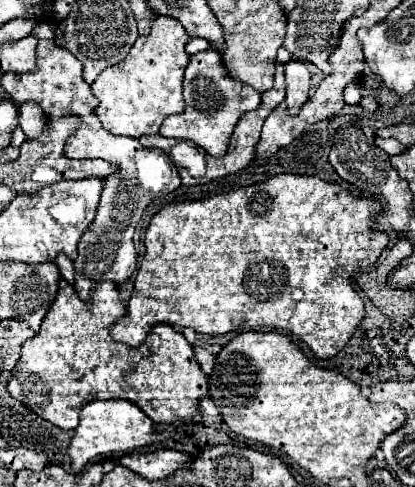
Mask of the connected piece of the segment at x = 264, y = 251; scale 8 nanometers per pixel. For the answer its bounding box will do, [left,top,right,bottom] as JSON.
[110,173,390,359]

